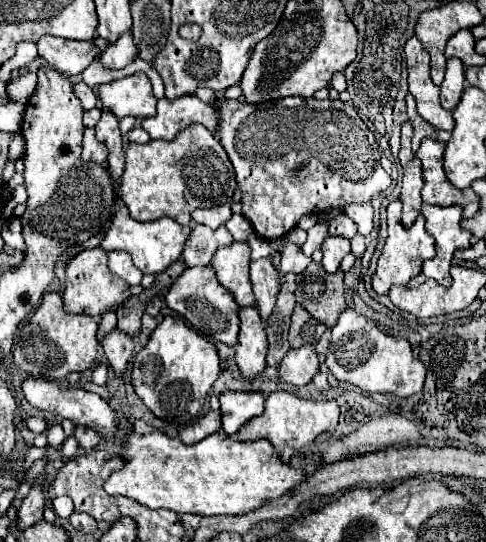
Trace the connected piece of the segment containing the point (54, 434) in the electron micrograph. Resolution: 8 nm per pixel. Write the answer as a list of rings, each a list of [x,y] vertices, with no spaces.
[[[52,425],[50,429],[48,429],[48,433],[46,433],[46,437],[48,437],[48,445],[50,447],[58,447],[62,441],[64,441],[64,431],[62,431],[62,425]]]

